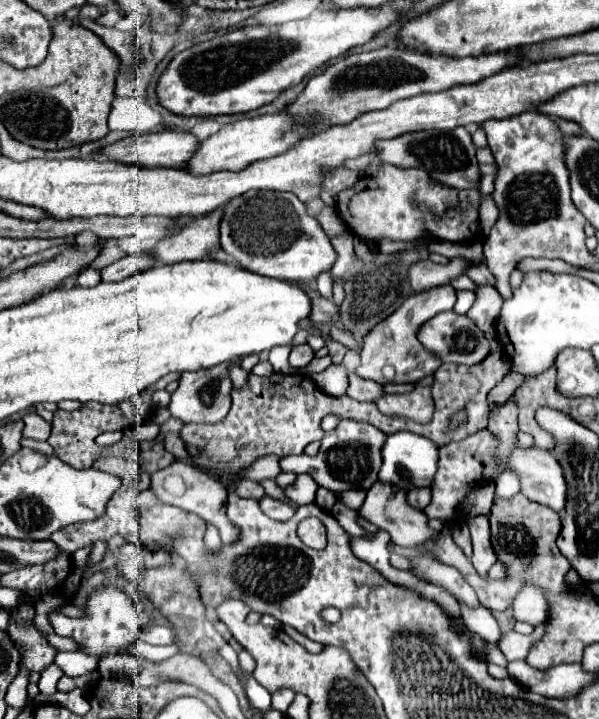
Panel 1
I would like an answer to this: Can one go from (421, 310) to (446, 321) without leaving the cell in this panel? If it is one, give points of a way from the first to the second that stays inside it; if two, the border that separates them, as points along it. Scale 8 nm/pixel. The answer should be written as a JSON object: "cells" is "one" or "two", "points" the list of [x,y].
{"cells":"two","points":[[442,361],[420,344],[420,341],[417,339],[417,333],[419,327],[437,313],[453,310]]}

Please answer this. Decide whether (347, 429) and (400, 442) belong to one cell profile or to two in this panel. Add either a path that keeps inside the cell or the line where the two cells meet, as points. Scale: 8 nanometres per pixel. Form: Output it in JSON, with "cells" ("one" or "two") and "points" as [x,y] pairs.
{"cells":"two","points":[[377,481],[377,475],[379,474],[380,468],[383,464],[381,451],[384,447],[387,435]]}

